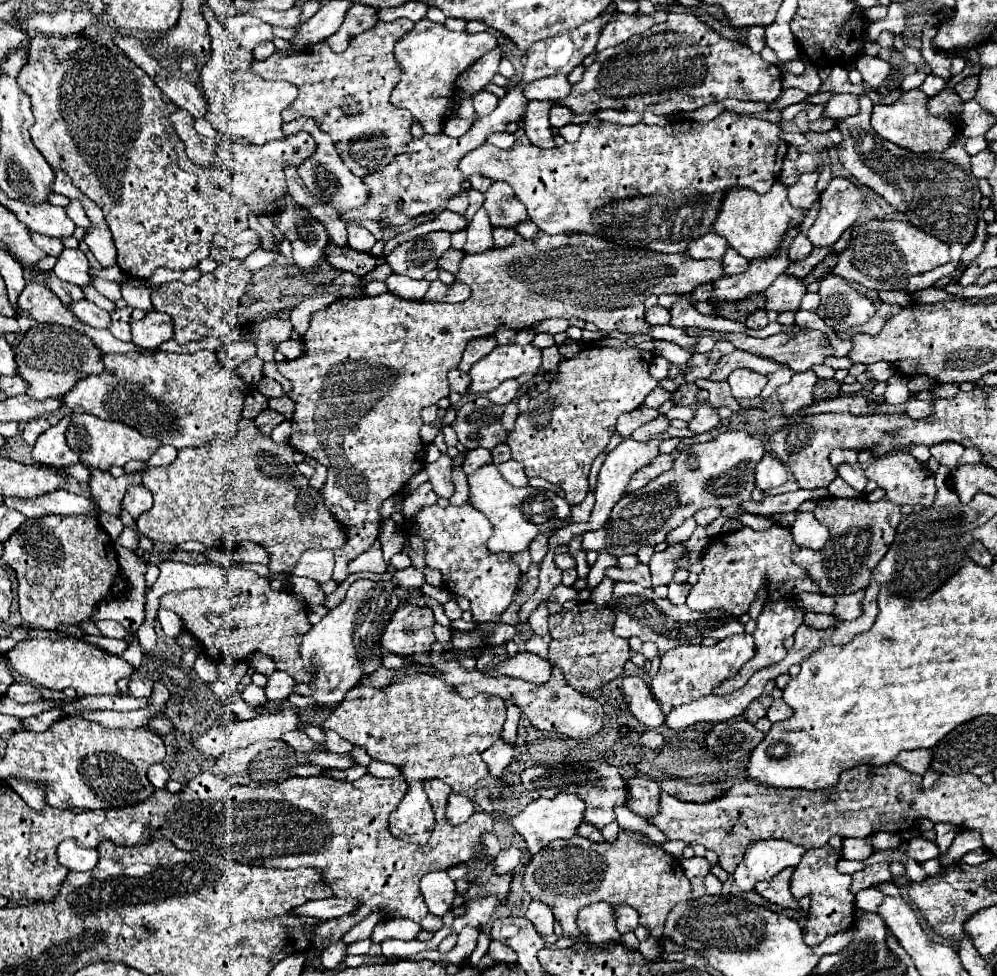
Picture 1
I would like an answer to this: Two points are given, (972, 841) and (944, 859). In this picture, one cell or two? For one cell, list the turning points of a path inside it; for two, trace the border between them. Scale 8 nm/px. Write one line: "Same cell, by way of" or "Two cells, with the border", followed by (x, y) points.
Same cell, by way of (958, 849)

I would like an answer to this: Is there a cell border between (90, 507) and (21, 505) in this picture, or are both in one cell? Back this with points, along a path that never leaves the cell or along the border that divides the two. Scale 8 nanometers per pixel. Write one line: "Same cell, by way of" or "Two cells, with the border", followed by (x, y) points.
Same cell, by way of (56, 506)

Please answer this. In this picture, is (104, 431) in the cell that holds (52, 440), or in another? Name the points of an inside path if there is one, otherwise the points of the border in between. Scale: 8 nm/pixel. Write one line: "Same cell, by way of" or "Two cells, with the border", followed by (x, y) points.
Two cells, with the border (70, 414), (71, 424), (68, 426), (65, 439), (72, 452), (75, 452), (80, 457), (80, 463)

